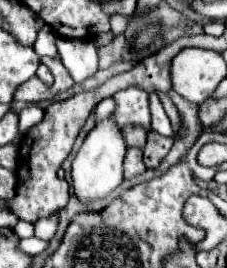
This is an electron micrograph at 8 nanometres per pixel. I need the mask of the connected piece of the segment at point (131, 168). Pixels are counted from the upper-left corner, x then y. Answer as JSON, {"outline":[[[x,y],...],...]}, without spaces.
{"outline":[[[128,148],[124,156],[124,178],[134,178],[144,172],[144,162],[142,162],[142,150]]]}

